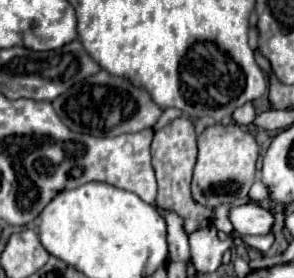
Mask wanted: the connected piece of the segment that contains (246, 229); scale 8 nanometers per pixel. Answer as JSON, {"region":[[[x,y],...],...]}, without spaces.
{"region":[[[258,204],[230,208],[230,222],[238,236],[266,236],[274,226],[274,214]]]}

